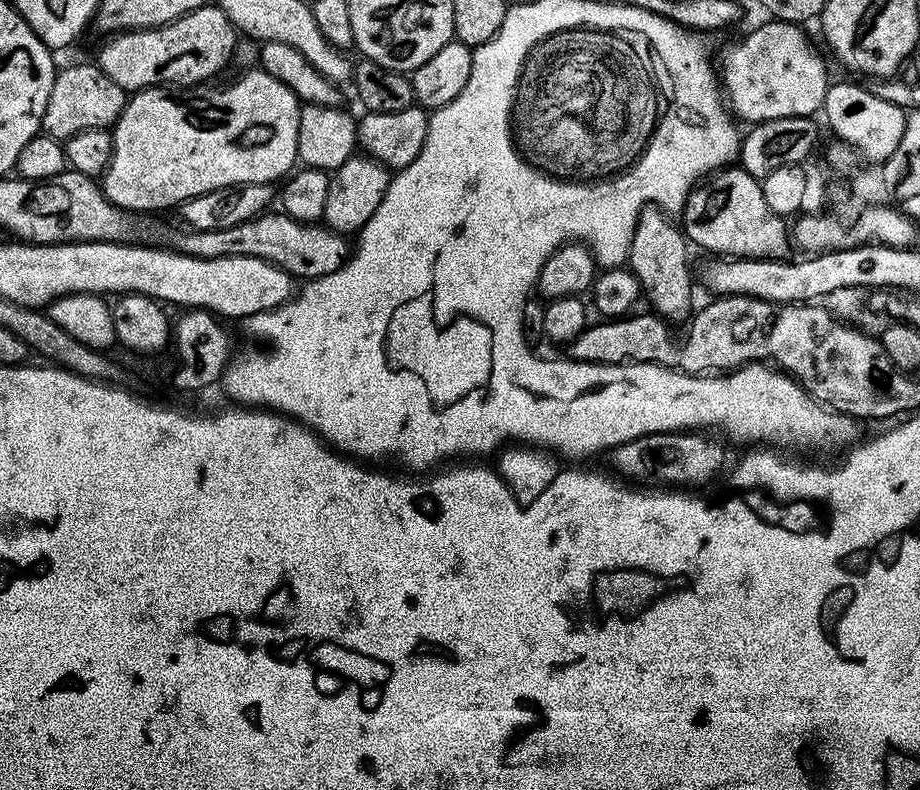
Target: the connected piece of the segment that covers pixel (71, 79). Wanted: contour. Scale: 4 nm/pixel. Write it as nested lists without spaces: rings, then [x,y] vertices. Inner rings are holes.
[[[99,63],[72,64],[69,68],[61,67],[56,73],[54,90],[50,90],[50,102],[46,102],[46,114],[42,128],[47,135],[53,136],[61,142],[68,140],[82,130],[90,130],[91,128],[111,129],[122,114],[125,103],[126,89],[118,86],[118,82],[114,82],[114,78],[107,76],[100,68]]]

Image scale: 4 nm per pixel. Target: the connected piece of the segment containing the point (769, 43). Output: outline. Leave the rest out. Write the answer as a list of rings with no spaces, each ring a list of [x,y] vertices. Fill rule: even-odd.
[[[775,18],[767,22],[769,24],[750,33],[741,44],[730,45],[724,56],[722,88],[735,115],[749,122],[791,116],[815,117],[823,109],[830,87],[823,58],[808,41],[803,27]]]

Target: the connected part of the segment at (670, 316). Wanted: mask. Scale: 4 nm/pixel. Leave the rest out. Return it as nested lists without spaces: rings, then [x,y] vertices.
[[[645,205],[636,223],[634,238],[630,242],[626,264],[631,272],[636,275],[643,297],[646,300],[648,298],[651,304],[649,307],[666,322],[676,324],[676,322],[682,321],[682,323],[685,323],[691,317],[694,307],[692,308],[692,280],[688,266],[688,248],[690,249],[690,246],[683,229],[677,223],[675,225],[671,220],[673,219],[657,206]]]

